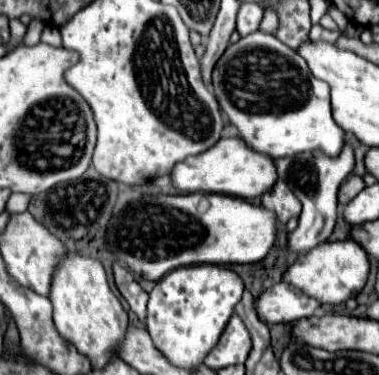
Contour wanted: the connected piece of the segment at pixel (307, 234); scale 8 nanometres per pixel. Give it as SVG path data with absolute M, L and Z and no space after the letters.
M345 143L345 149L337 157L325 157L325 153L299 153L297 157L283 157L275 159L279 179L285 181L295 197L303 203L303 211L299 215L299 227L289 235L289 245L299 255L311 251L319 243L327 241L335 221L337 221L337 191L339 185L347 179L347 175L355 167L353 147Z

